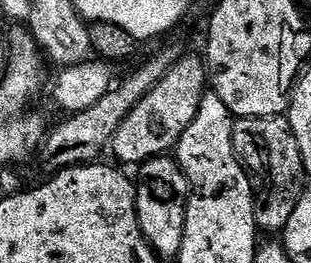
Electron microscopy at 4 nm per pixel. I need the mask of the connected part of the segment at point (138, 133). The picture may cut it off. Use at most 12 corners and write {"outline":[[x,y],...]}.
{"outline":[[181,56],[113,136],[122,166],[172,150],[207,92]]}

